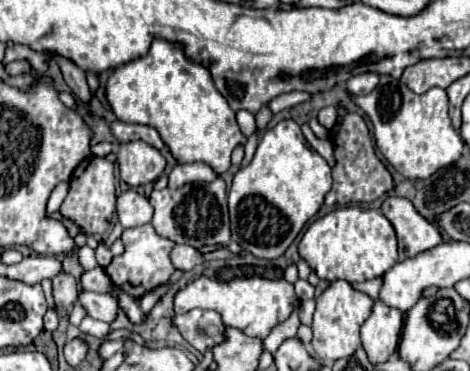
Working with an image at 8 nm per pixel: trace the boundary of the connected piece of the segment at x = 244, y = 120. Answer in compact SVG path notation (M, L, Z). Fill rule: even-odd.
M239 111L239 113L237 113L237 123L239 123L243 135L249 137L251 133L255 133L255 115L253 115L253 113L249 113L249 111Z

